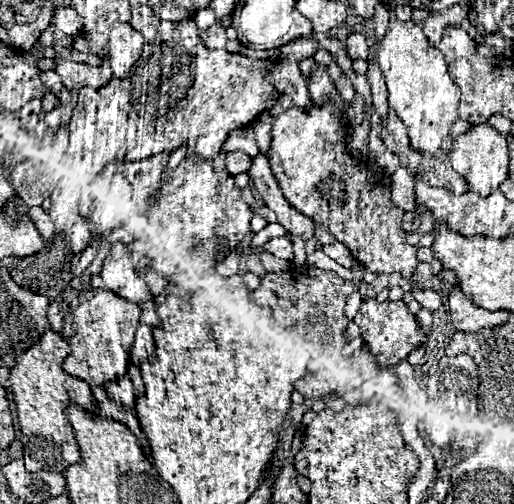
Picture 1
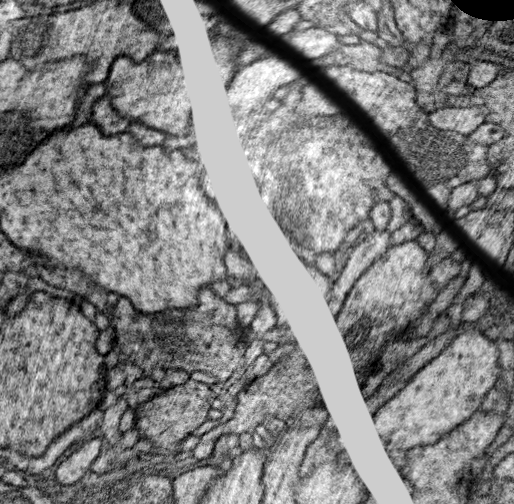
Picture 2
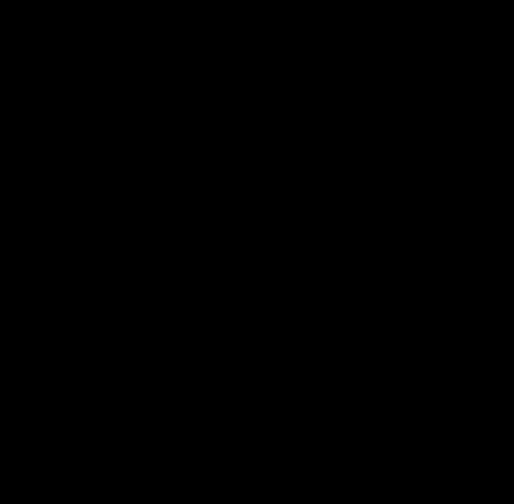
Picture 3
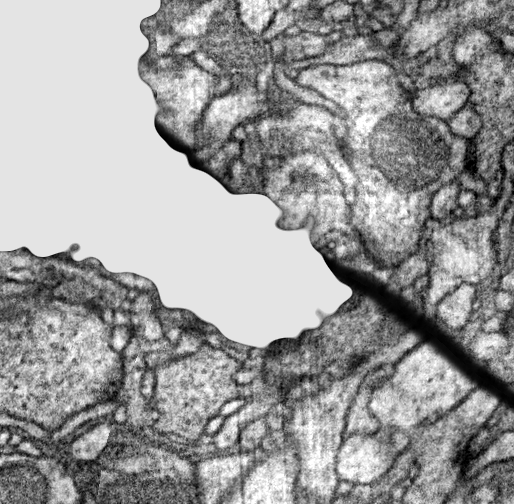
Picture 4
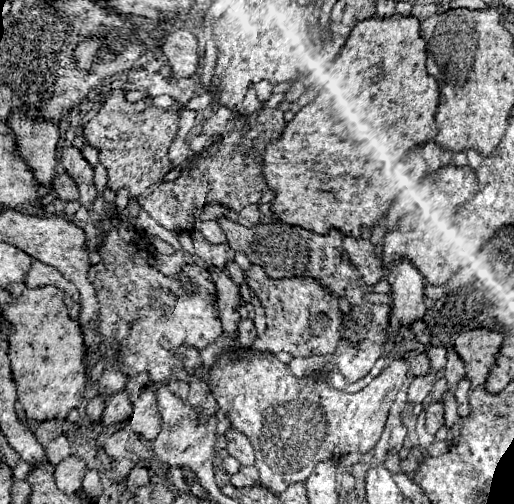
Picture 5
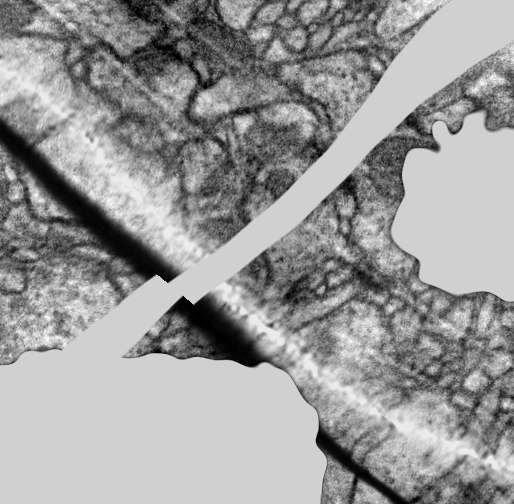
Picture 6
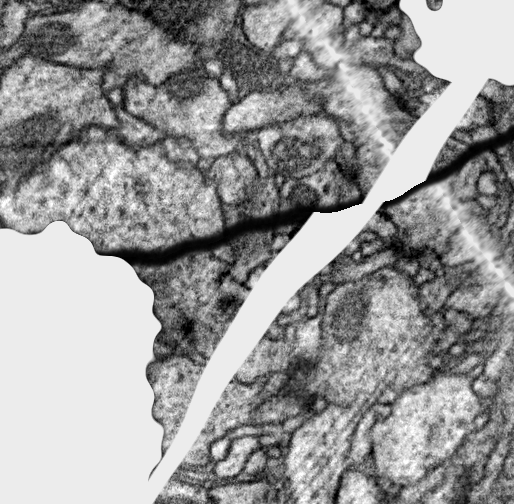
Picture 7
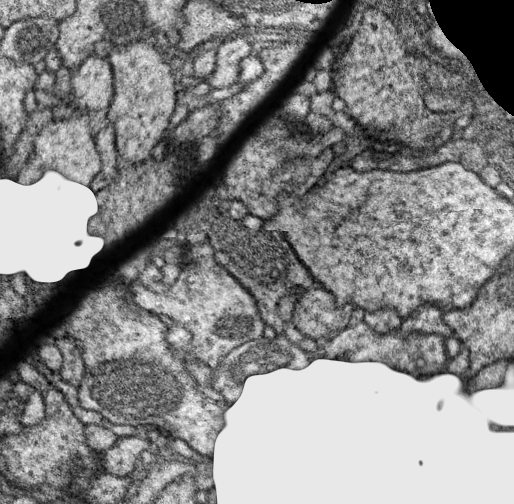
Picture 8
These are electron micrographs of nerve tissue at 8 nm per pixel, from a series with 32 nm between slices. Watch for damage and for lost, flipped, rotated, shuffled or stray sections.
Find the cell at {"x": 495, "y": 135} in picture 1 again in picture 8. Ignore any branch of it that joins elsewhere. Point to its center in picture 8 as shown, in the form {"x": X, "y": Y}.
{"x": 92, "y": 84}

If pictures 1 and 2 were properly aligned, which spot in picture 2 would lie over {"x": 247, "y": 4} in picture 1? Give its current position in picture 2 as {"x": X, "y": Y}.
{"x": 488, "y": 225}

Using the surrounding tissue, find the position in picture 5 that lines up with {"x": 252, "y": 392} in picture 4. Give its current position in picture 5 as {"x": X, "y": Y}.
{"x": 105, "y": 198}

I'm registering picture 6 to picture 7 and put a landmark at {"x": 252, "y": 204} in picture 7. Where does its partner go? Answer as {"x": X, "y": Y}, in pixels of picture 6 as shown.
{"x": 222, "y": 193}

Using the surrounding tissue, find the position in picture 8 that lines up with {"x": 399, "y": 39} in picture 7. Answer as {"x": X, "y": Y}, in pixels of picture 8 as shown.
{"x": 195, "y": 492}

